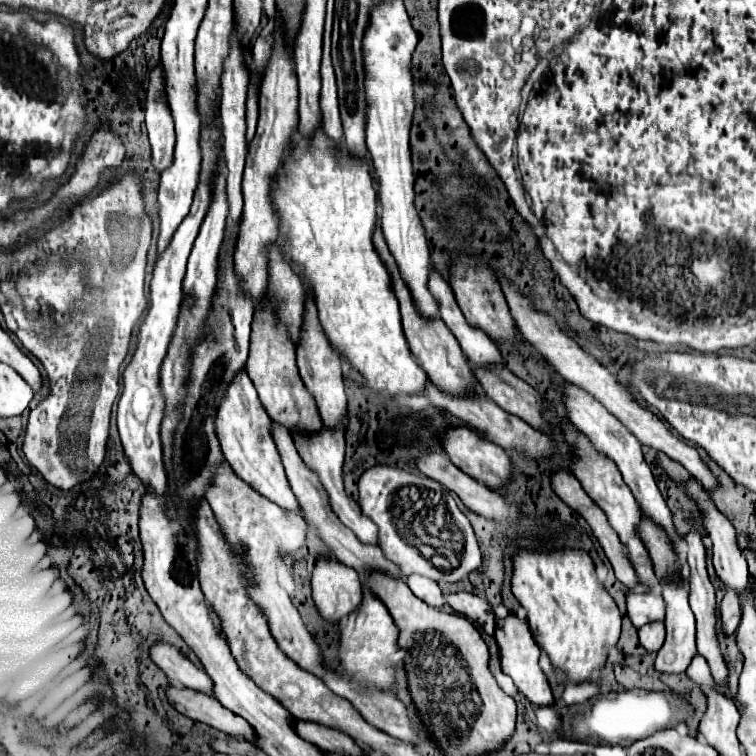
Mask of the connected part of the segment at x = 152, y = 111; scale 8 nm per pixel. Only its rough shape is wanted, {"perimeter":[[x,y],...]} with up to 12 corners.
{"perimeter":[[161,63],[147,89],[147,131],[157,173],[171,165],[171,109],[157,101]]}

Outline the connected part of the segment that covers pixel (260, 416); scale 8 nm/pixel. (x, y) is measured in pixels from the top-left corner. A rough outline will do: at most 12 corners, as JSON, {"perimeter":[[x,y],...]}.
{"perimeter":[[245,371],[219,405],[225,459],[265,499],[299,513],[269,415]]}

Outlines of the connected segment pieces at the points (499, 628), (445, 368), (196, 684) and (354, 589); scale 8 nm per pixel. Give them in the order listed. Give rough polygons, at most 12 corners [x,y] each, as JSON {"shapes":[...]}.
{"shapes":[[[495,617],[503,673],[539,707],[553,705],[527,623]],[[381,225],[373,241],[393,275],[403,333],[427,377],[453,395],[477,381],[453,333],[439,317],[421,321]],[[165,641],[149,657],[173,685],[209,695],[213,683]],[[319,555],[313,599],[337,623],[361,605],[355,569]]]}

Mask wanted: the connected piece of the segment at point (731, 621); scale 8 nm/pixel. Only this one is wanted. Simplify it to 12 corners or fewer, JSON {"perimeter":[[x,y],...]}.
{"perimeter":[[725,593],[721,621],[729,635],[741,623],[741,597]]}

